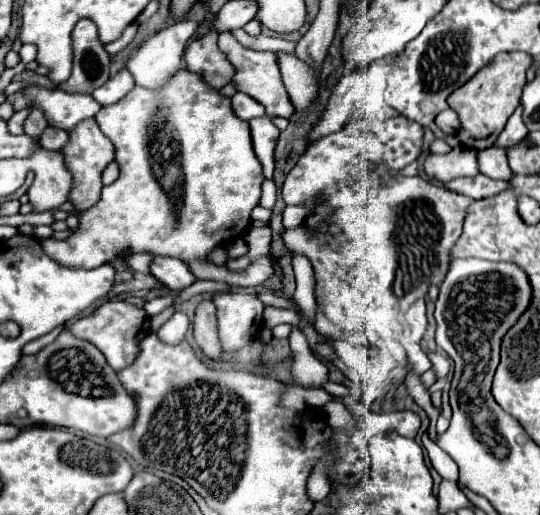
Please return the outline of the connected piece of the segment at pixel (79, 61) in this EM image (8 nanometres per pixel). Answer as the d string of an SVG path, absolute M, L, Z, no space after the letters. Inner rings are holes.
M80 20L72 30L74 68L72 76L60 84L66 92L90 94L110 78L110 56L98 38L98 28L92 20Z

